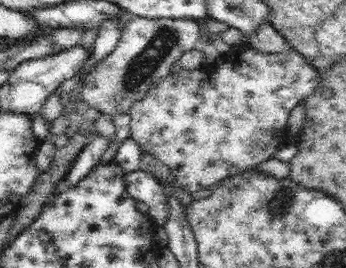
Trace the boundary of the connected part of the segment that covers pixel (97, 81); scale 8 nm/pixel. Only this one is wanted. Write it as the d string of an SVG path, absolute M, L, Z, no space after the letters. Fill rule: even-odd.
M135 17L129 22L115 51L90 73L90 83L79 97L86 101L89 112L109 116L115 111L127 111L149 89L153 81L171 73L171 65L187 50L199 47L201 22L191 19Z

